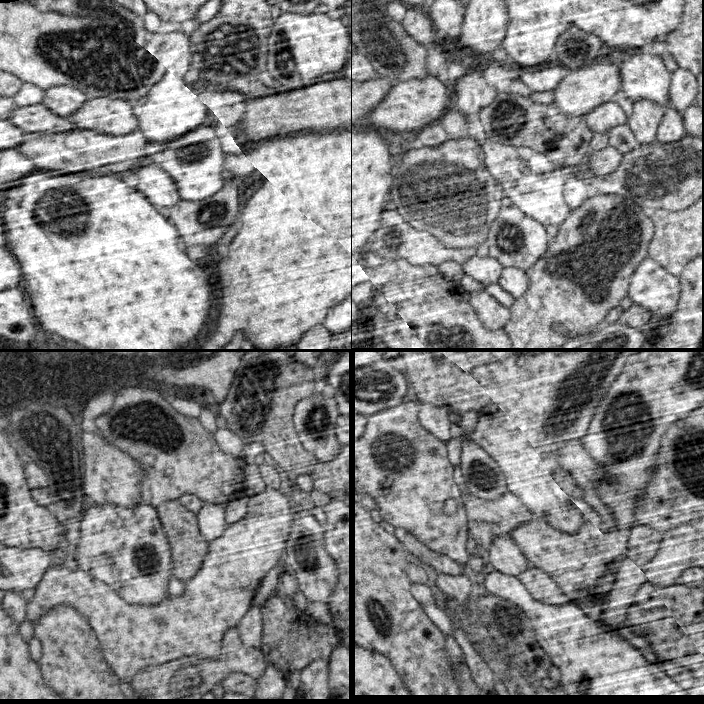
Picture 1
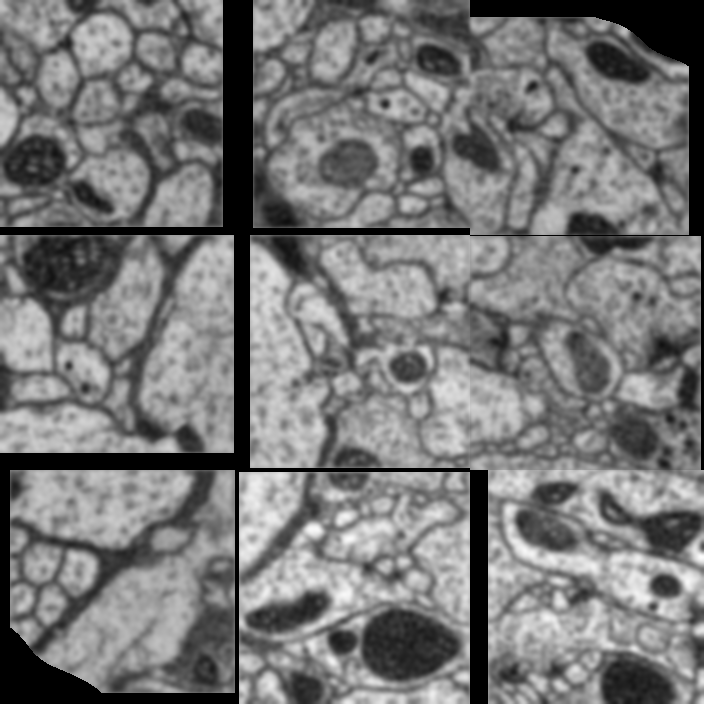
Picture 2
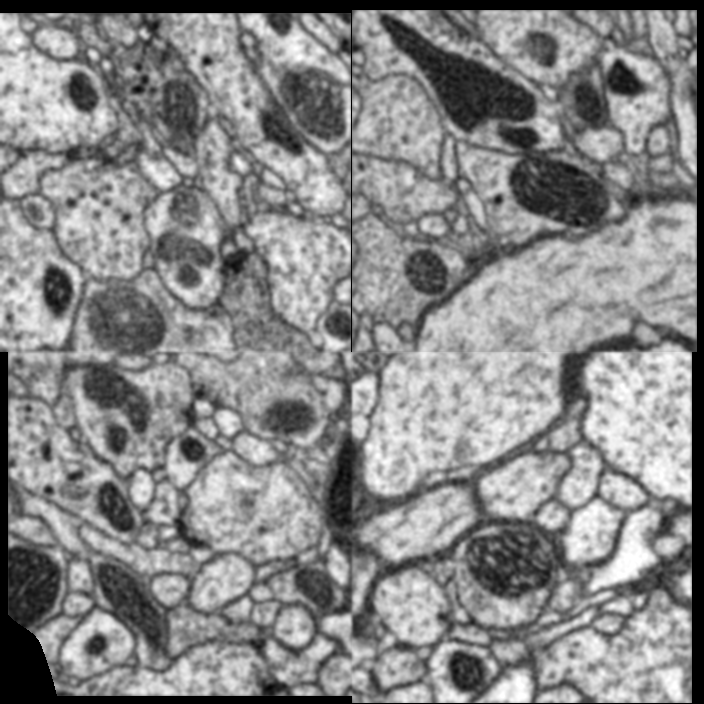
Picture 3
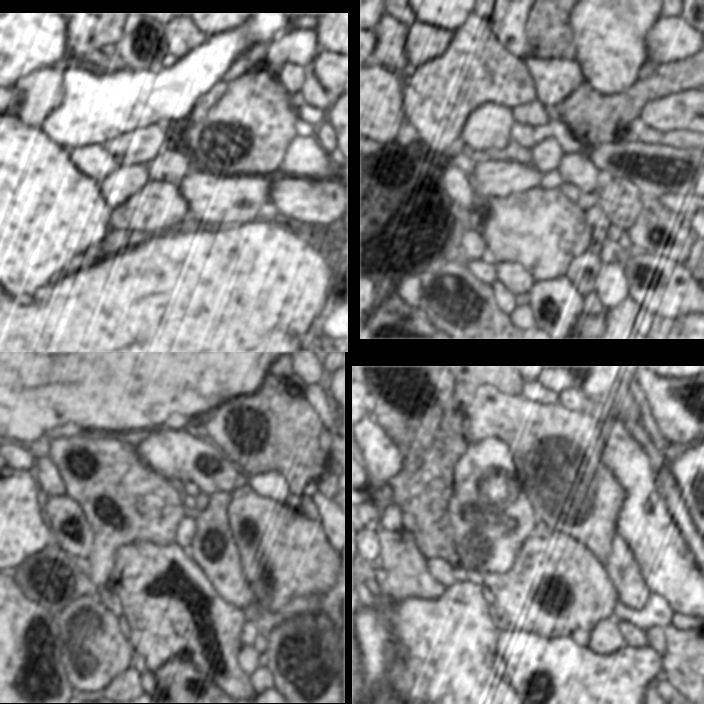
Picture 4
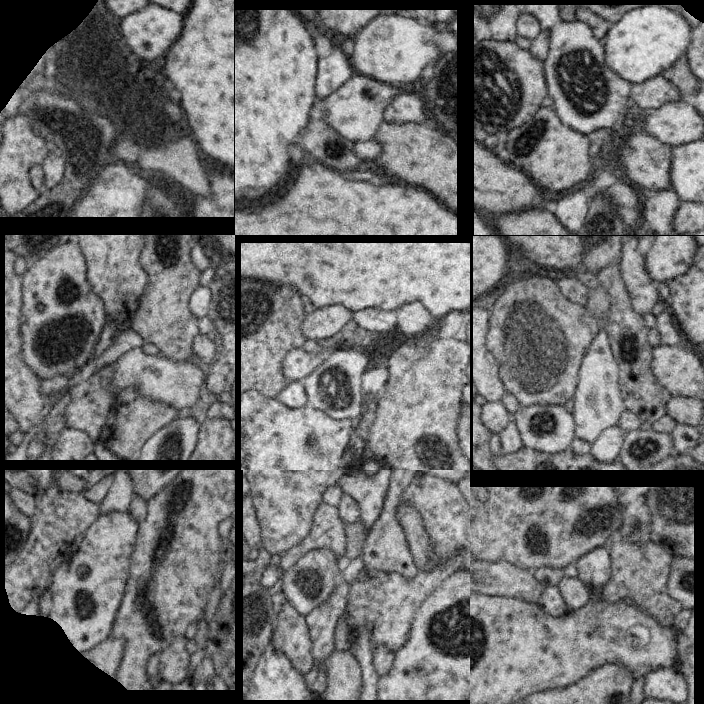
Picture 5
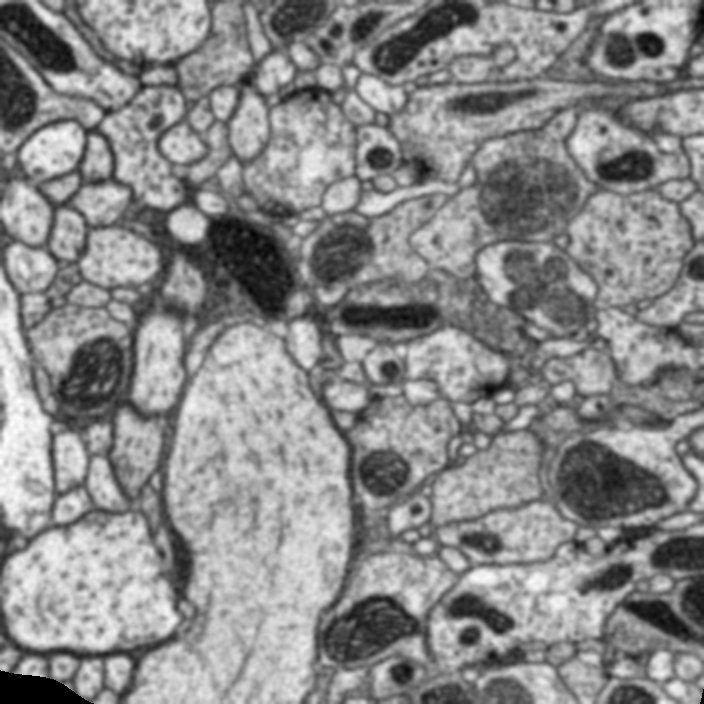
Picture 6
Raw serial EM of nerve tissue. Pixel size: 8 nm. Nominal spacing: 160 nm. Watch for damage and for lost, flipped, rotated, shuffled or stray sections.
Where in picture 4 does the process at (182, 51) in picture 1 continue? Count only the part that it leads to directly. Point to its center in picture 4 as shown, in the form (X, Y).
(139, 146)

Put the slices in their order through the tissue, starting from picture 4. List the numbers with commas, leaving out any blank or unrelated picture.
4, 6, 3, 2, 5, 1

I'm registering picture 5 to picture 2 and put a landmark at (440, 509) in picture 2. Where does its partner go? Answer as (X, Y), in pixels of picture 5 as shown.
(190, 397)

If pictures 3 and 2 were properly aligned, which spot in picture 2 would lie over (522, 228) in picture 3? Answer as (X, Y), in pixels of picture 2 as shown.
(304, 562)

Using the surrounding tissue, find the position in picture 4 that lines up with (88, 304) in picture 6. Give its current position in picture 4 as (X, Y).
(300, 100)

